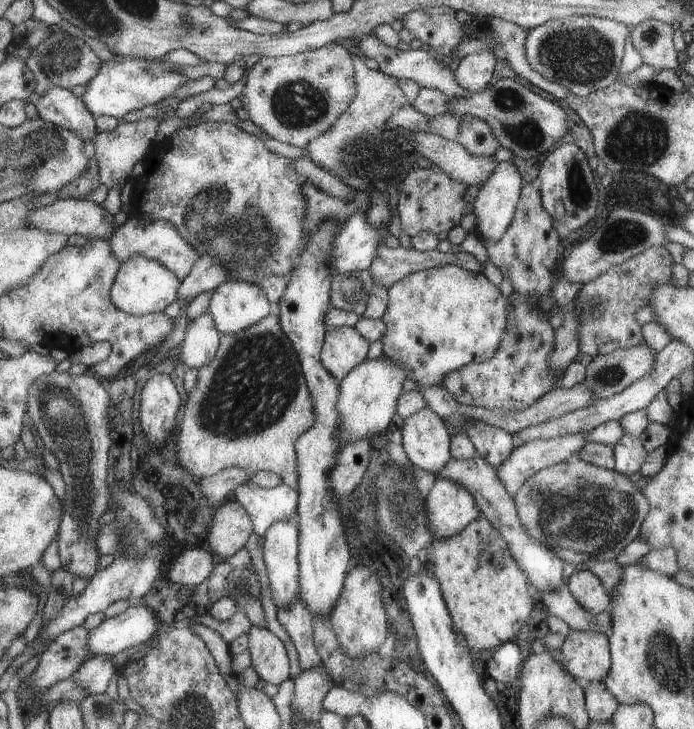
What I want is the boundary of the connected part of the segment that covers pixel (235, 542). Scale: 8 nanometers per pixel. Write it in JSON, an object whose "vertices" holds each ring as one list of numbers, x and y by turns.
{"vertices":[[226,502,215,507,208,530,206,546,216,559,228,559,242,548,252,534,252,518,239,502]]}

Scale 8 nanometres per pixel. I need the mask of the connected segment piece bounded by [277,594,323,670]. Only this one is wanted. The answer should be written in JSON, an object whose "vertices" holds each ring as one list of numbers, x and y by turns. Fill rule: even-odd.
{"vertices":[[300,594,294,596,294,602,286,608,278,608,277,619,286,628,299,656,301,670,320,668,323,664,314,644,314,614,306,608]]}

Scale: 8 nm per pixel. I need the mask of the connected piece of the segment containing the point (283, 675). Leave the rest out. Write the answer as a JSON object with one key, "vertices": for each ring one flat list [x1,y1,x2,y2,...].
{"vertices":[[252,626,248,630,249,648,251,655,251,665,254,666,260,678,268,684,280,686,282,682,288,680,290,672,290,662,288,662,288,652,278,636,264,627]]}

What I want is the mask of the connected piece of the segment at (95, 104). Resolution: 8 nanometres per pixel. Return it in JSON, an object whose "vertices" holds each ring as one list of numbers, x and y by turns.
{"vertices":[[116,55,108,61,103,61,100,70,90,80,86,92,81,96,84,106,92,116,123,117,131,110,140,110,144,106,156,105,158,102,173,96,189,79,179,72,178,65,160,59,160,61,140,59,130,55]]}

